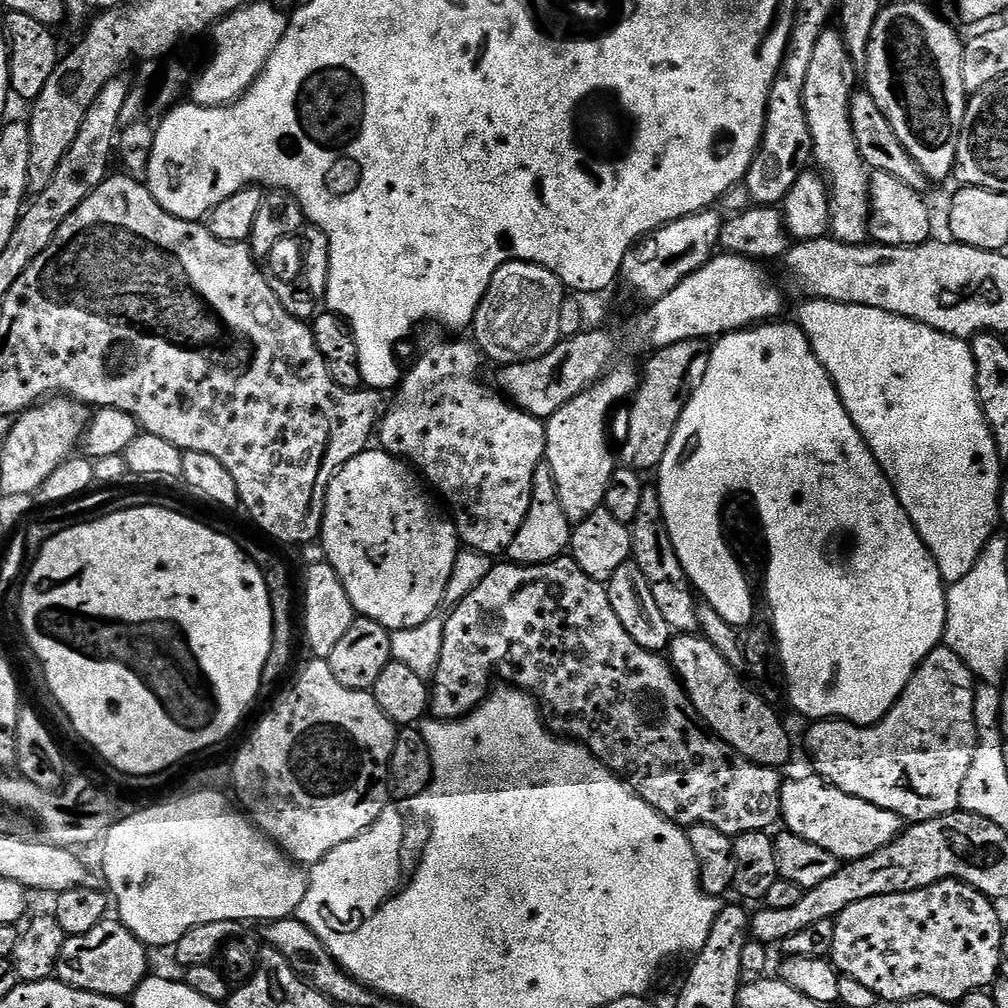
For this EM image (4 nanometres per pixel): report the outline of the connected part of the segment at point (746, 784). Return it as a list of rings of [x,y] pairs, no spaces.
[[[567,555],[545,564],[500,563],[490,570],[490,574],[486,574],[486,578],[482,578],[482,582],[478,582],[478,586],[474,586],[474,590],[470,590],[470,594],[466,594],[466,598],[462,598],[462,602],[458,602],[456,608],[444,616],[442,652],[438,654],[436,668],[430,677],[430,712],[435,719],[459,720],[460,717],[473,712],[489,695],[488,683],[492,680],[492,672],[497,672],[504,679],[501,681],[505,685],[515,686],[521,692],[527,692],[536,701],[540,714],[551,732],[588,748],[590,754],[594,754],[594,758],[598,758],[612,773],[631,786],[651,808],[658,810],[658,814],[662,814],[681,828],[687,830],[696,824],[705,824],[714,826],[722,830],[722,834],[735,838],[743,832],[768,832],[771,824],[781,819],[780,795],[784,785],[781,773],[777,769],[768,768],[765,764],[755,764],[750,758],[738,754],[738,750],[734,750],[721,736],[717,736],[706,727],[704,721],[700,719],[698,710],[694,710],[686,690],[680,684],[680,679],[672,671],[671,663],[663,655],[642,650],[642,646],[638,646],[638,642],[634,642],[634,638],[626,634],[622,622],[618,622],[618,617],[610,606],[607,587],[601,581],[586,575],[575,560]]]

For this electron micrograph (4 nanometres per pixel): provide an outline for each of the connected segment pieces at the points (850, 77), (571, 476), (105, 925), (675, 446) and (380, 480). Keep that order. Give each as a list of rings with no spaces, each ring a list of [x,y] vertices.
[[[825,30],[818,38],[818,46],[814,46],[810,70],[806,74],[804,109],[810,126],[812,160],[815,167],[824,173],[828,185],[830,232],[835,239],[844,244],[866,244],[870,240],[868,235],[870,172],[854,138],[854,130],[850,126],[850,102],[858,88],[856,72],[858,65],[852,61],[848,41],[839,31]]]
[[[628,364],[616,367],[609,367],[596,383],[546,420],[546,463],[554,474],[562,510],[572,522],[585,520],[602,507],[606,486],[610,486],[610,474],[618,467],[617,457],[608,449],[608,411],[619,400],[627,401],[635,393],[638,372]]]
[[[105,918],[86,934],[69,936],[58,954],[55,979],[83,992],[128,998],[149,975],[149,949],[116,918]]]
[[[761,322],[750,328],[742,328],[739,332],[726,332],[711,345],[706,370],[684,404],[682,418],[678,418],[674,438],[670,438],[670,446],[658,469],[658,491],[664,521],[674,542],[674,550],[693,589],[707,604],[714,606],[714,610],[718,610],[718,614],[722,614],[726,622],[737,626],[753,623],[752,588],[744,577],[744,552],[750,551],[752,544],[744,540],[744,532],[748,536],[760,532],[764,539],[764,556],[768,559],[764,596],[768,599],[769,610],[772,611],[770,628],[774,633],[778,659],[786,677],[786,688],[788,684],[788,700],[792,703],[793,710],[804,716],[812,716],[808,718],[813,721],[835,718],[867,726],[875,724],[891,710],[902,694],[906,682],[910,682],[916,667],[935,648],[941,647],[946,626],[948,593],[926,542],[922,542],[914,522],[910,522],[902,502],[898,502],[888,475],[878,466],[858,426],[854,426],[850,414],[846,414],[846,406],[842,406],[836,383],[832,381],[830,374],[826,374],[822,362],[818,362],[806,334],[800,329],[799,323],[780,323]]]
[[[366,450],[362,454],[350,458],[350,462],[346,462],[341,466],[336,471],[335,478],[328,484],[328,493],[324,499],[324,521],[320,527],[318,540],[322,545],[322,552],[326,557],[327,563],[331,564],[332,569],[338,574],[342,586],[346,586],[346,594],[350,598],[350,602],[357,613],[363,619],[378,622],[383,628],[393,633],[398,630],[410,630],[411,628],[422,626],[422,622],[426,622],[441,611],[444,603],[444,595],[446,594],[446,586],[450,582],[450,574],[454,570],[454,562],[456,561],[458,551],[458,537],[455,523],[447,515],[444,515],[445,517],[439,516],[424,501],[424,496],[420,493],[421,481],[413,469],[405,461],[390,455],[389,452],[383,450],[372,451]]]

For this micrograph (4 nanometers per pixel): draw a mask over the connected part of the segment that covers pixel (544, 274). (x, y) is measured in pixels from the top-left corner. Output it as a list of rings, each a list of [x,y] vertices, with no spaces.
[[[510,260],[494,274],[486,294],[476,311],[474,343],[485,357],[497,360],[500,366],[518,360],[542,358],[562,339],[558,330],[558,314],[566,289],[560,279],[540,264]]]

